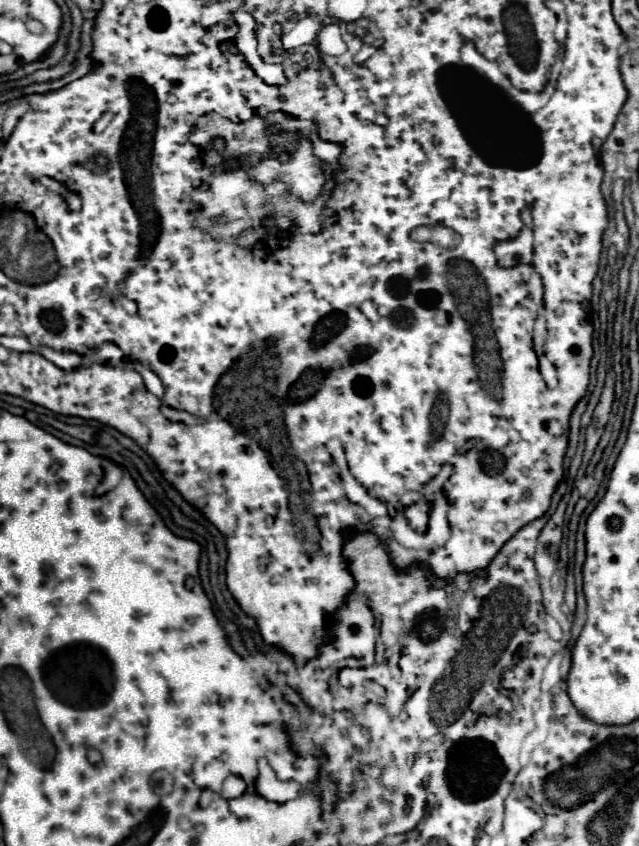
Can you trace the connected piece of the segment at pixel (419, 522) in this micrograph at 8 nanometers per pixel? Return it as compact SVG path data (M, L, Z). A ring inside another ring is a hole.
M421 499L417 504L410 505L404 509L404 516L410 526L419 533L425 533L428 529L429 513L432 503Z

